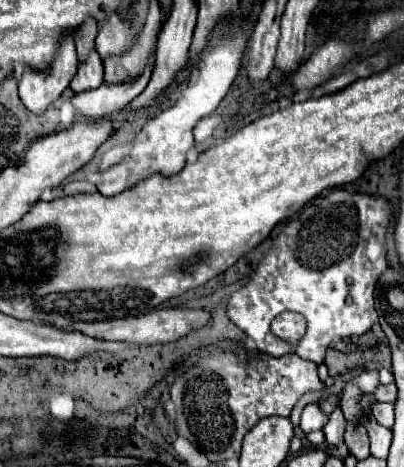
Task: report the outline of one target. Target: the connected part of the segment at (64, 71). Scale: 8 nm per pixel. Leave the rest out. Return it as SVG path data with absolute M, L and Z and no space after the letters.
M64 34L56 58L48 70L24 68L22 80L18 84L18 94L22 104L32 114L44 114L46 108L60 98L68 88L70 80L78 70L78 58L72 34Z

